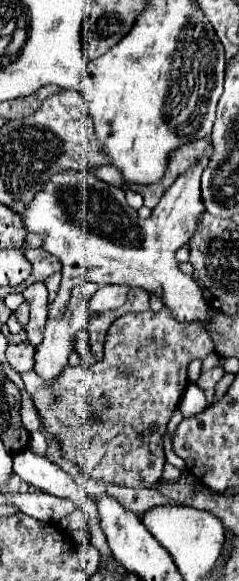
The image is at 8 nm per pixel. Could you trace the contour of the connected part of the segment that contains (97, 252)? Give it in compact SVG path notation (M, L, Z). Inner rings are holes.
M207 138L207 142L209 146L199 156L197 164L171 184L147 220L139 218L137 212L127 206L121 188L105 184L91 174L67 170L55 174L55 178L47 182L41 194L37 194L31 206L27 206L23 226L27 232L45 234L43 248L63 264L59 292L55 301L48 304L48 319L61 316L75 284L97 282L143 288L147 294L159 296L177 322L199 322L209 330L211 308L203 290L193 276L185 276L175 262L175 252L191 238L199 214L205 212L199 182L213 154L211 140Z

